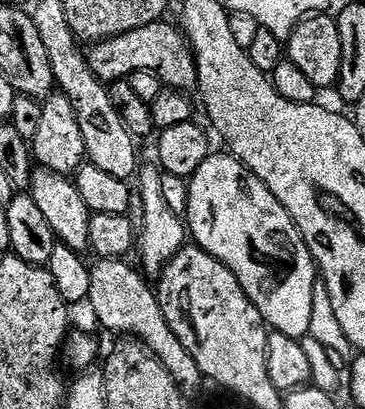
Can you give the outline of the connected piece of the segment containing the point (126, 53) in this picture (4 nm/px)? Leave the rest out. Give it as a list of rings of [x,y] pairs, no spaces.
[[[158,21],[151,25],[143,25],[143,29],[133,29],[131,33],[116,35],[113,39],[102,39],[101,42],[92,44],[87,51],[89,68],[95,77],[102,81],[116,81],[128,79],[136,71],[150,71],[159,77],[165,87],[174,87],[177,91],[193,93],[197,91],[197,60],[189,50],[189,41],[185,38],[180,26],[169,24],[169,21]]]

